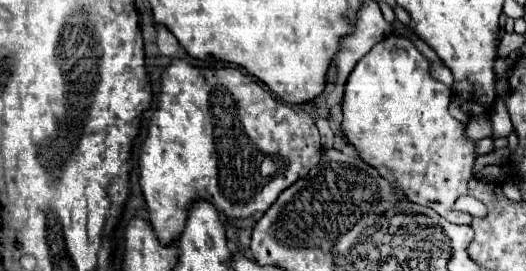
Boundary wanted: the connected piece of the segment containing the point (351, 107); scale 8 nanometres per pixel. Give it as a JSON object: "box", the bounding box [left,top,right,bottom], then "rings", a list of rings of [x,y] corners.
{"box":[342,35,478,225],"rings":[[[390,35],[376,43],[348,77],[342,97],[342,131],[362,161],[372,165],[408,201],[434,209],[450,223],[470,225],[472,215],[454,211],[454,203],[460,195],[468,193],[468,181],[474,177],[474,161],[478,157],[474,151],[476,141],[466,137],[466,125],[450,117],[448,105],[450,89],[432,79],[428,59],[410,43],[408,37]]]}

